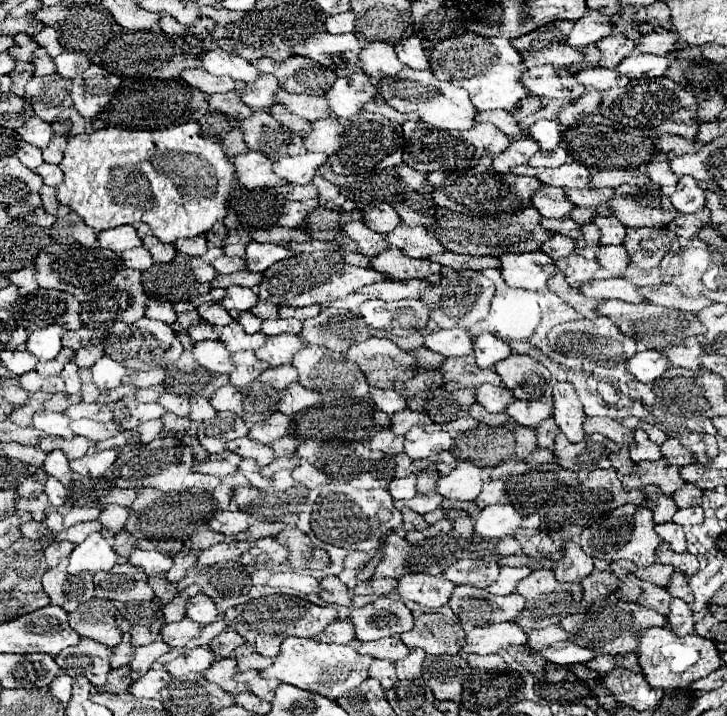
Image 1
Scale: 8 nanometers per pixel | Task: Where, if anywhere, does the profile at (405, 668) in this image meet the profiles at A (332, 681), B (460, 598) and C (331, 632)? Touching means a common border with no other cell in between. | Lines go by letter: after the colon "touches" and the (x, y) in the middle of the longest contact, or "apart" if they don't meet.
A: apart
B: apart
C: apart

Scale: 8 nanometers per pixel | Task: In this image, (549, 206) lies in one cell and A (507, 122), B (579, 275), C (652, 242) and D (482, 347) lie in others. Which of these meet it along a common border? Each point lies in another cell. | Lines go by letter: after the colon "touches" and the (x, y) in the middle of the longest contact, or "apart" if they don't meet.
A: apart
B: apart
C: apart
D: apart

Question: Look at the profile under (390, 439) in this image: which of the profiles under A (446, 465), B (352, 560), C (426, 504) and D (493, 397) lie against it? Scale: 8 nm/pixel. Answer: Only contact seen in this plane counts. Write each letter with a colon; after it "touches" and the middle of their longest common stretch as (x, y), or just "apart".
A: apart
B: apart
C: apart
D: apart

